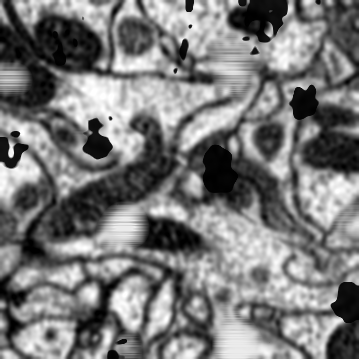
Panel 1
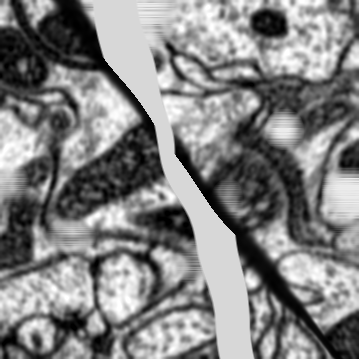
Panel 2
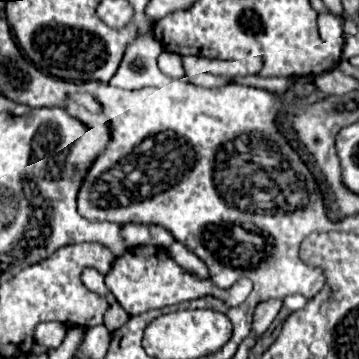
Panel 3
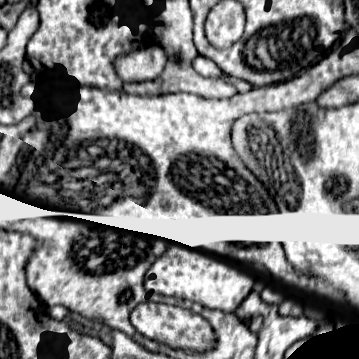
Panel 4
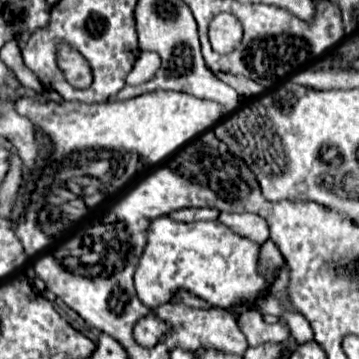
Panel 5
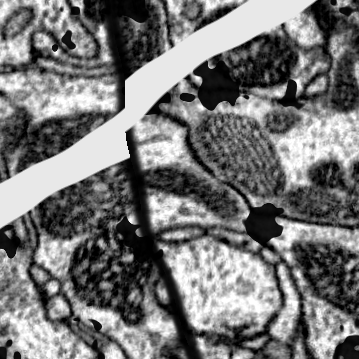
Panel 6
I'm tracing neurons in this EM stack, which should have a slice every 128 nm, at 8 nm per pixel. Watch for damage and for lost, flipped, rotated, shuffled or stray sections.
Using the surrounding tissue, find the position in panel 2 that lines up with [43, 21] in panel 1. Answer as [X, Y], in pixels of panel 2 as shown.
[51, 17]

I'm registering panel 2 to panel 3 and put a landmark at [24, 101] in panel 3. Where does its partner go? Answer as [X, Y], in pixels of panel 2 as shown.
[36, 87]

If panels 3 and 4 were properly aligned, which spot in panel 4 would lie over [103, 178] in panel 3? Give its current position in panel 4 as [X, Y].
[265, 194]

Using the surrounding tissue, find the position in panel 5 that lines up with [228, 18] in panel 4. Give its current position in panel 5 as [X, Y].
[234, 23]

